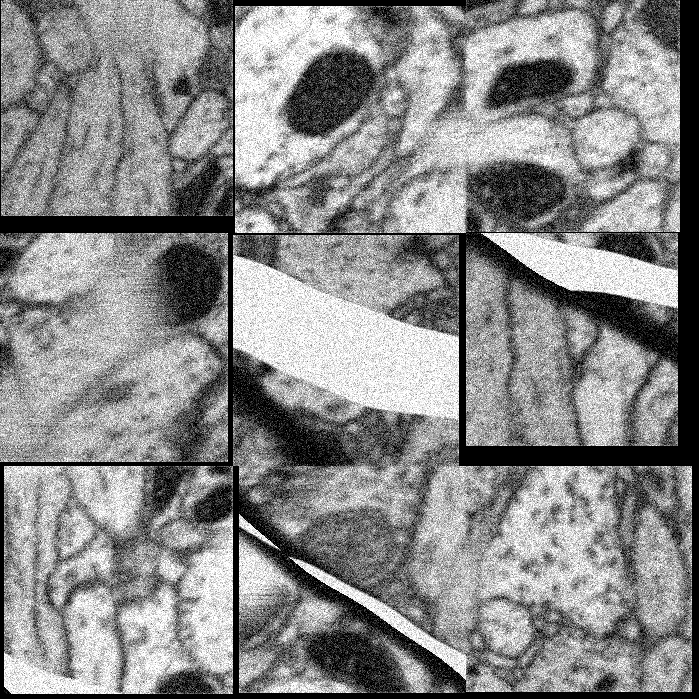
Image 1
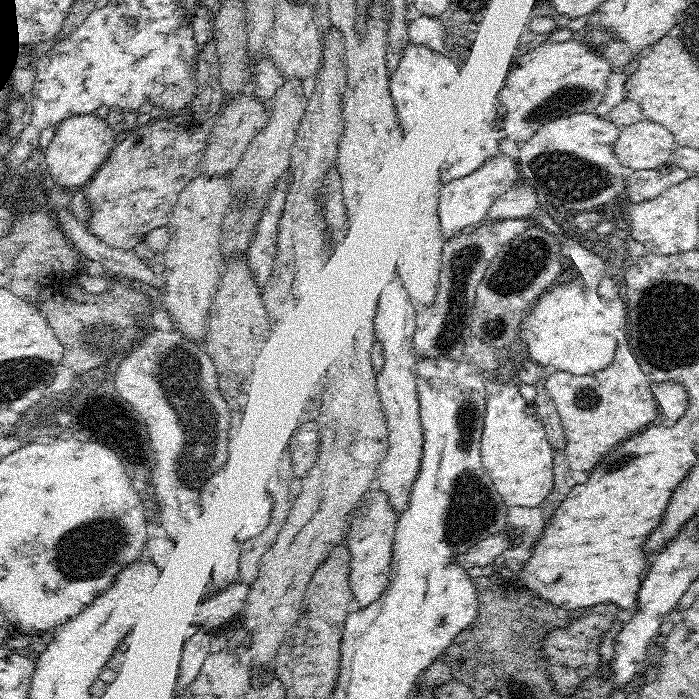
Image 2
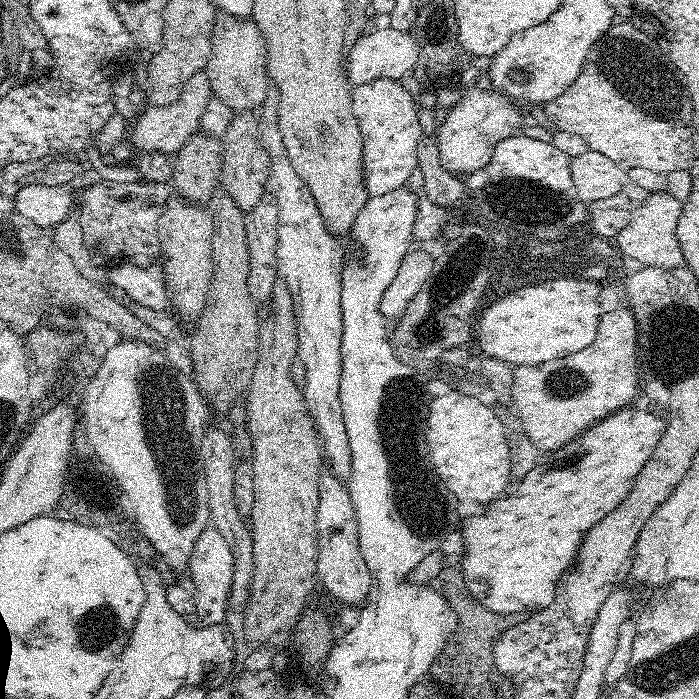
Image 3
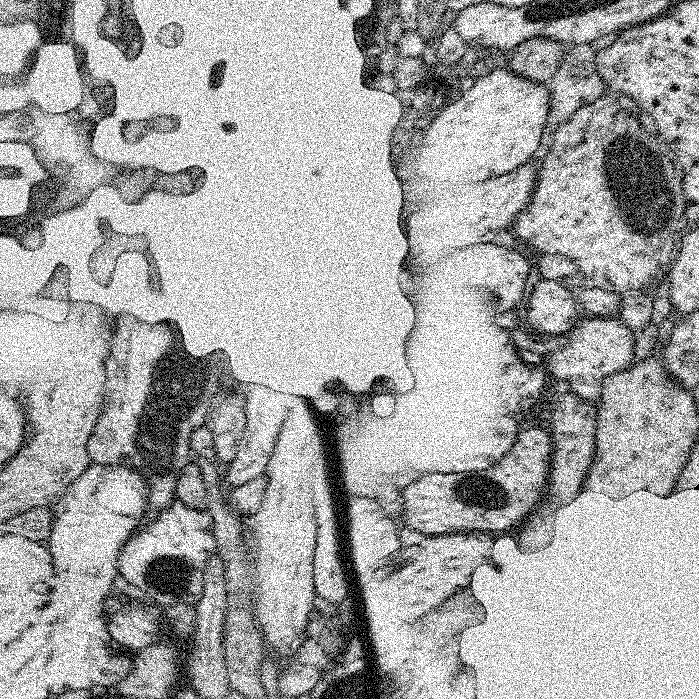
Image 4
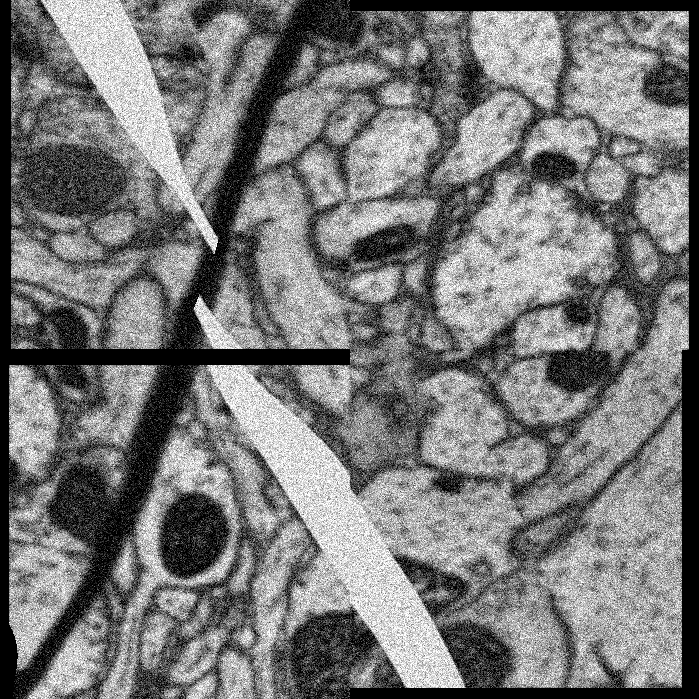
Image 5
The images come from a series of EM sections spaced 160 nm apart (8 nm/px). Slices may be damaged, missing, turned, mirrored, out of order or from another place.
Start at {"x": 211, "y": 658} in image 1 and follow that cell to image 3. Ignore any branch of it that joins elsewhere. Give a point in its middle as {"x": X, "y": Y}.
{"x": 469, "y": 447}

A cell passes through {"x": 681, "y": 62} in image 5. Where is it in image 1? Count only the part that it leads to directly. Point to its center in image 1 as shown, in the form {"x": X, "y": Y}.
{"x": 670, "y": 54}

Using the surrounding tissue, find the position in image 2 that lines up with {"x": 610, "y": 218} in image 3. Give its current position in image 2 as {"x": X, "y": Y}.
{"x": 639, "y": 193}

